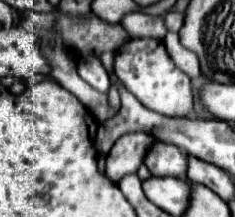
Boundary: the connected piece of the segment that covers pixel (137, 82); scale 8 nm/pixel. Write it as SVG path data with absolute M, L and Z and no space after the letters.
M130 39L130 41L126 41L114 55L114 73L124 83L124 87L150 111L156 111L156 113L162 113L168 117L190 117L194 113L192 81L186 73L182 73L174 65L174 61L166 53L166 47L162 41L158 41L158 39Z

